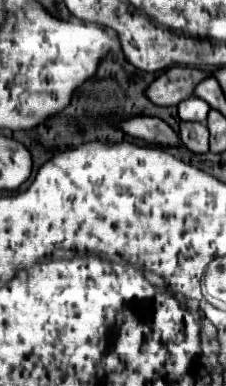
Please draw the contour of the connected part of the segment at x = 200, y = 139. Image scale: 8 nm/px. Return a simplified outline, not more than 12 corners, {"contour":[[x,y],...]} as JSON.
{"contour":[[182,122],[180,140],[192,152],[208,152],[208,128]]}

